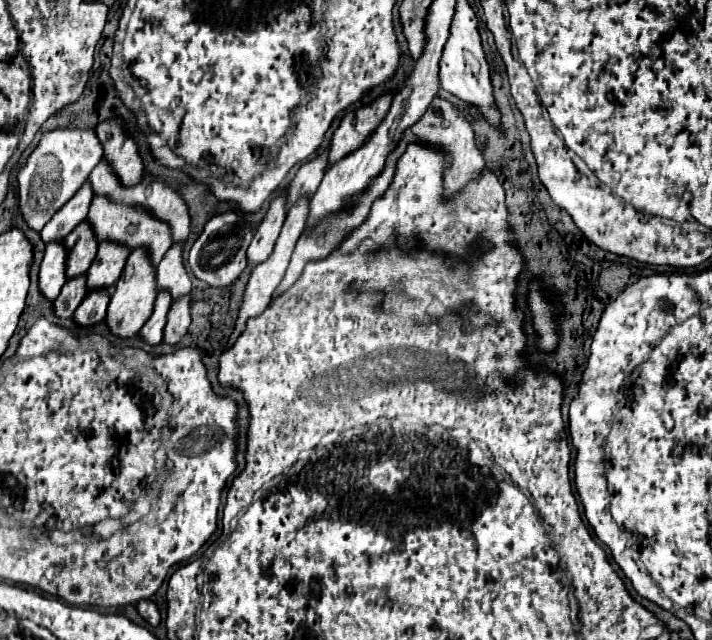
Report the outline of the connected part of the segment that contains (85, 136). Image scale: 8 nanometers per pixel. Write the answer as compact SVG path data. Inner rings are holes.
M50 131L44 133L42 141L30 155L28 163L18 173L18 197L20 197L20 213L26 225L40 233L40 229L54 217L64 203L68 203L78 189L86 183L88 173L100 163L102 147L94 131Z

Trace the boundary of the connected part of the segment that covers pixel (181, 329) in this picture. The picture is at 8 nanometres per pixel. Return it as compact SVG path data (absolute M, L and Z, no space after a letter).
M182 297L180 301L172 303L168 311L168 321L164 327L164 343L176 345L186 335L186 329L190 325L190 297Z

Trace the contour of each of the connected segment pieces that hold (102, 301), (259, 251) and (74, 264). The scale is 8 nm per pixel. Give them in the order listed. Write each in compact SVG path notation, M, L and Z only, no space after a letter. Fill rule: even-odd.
M106 289L100 291L92 291L86 295L86 299L80 303L80 307L74 313L74 323L78 327L92 327L96 323L100 323L106 317L106 307L108 307L110 295Z
M280 193L272 203L270 203L270 209L264 217L264 221L260 223L260 227L256 229L254 233L254 239L246 251L246 257L248 257L248 263L252 265L258 265L262 261L266 261L274 249L274 243L278 239L278 233L284 225L284 219L286 219L286 195Z
M88 221L80 223L66 239L64 247L68 249L68 265L66 265L66 279L80 277L88 271L90 263L96 257L96 237Z

